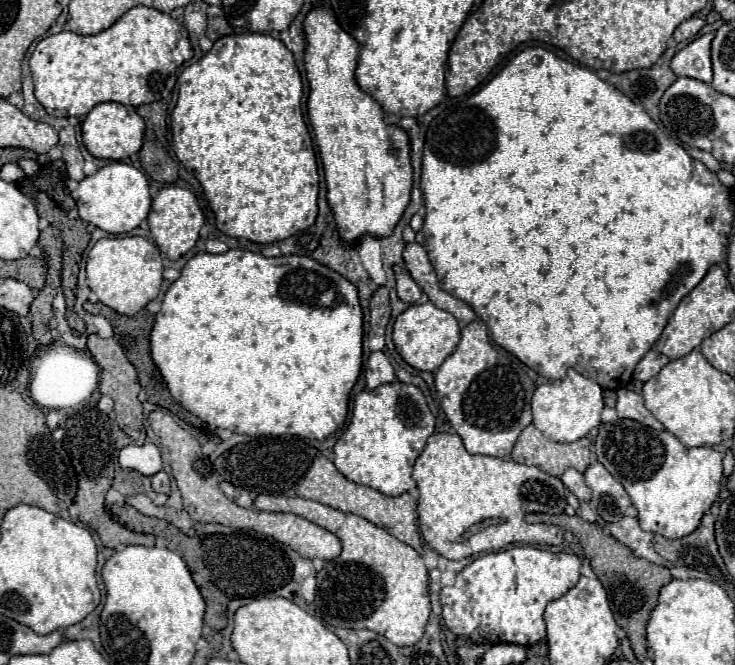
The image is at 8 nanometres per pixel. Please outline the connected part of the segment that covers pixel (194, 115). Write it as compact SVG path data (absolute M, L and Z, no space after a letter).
M260 32L222 36L206 56L180 72L178 86L180 96L170 114L174 152L186 168L196 172L216 214L218 230L232 238L272 244L290 238L294 230L310 228L318 215L320 178L314 144L300 108L302 78L284 42Z

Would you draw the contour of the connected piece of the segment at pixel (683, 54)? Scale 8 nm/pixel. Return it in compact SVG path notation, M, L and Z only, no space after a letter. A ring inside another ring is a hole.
M702 34L696 40L692 40L688 46L684 46L674 58L672 58L672 72L676 76L688 76L702 80L706 84L712 82L712 62L710 62L710 44L714 34Z

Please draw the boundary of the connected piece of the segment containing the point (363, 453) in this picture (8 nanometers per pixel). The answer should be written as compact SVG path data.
M390 382L376 390L364 390L354 398L352 420L334 446L334 464L350 482L370 486L386 496L400 496L416 488L412 466L432 432L434 416L420 388Z

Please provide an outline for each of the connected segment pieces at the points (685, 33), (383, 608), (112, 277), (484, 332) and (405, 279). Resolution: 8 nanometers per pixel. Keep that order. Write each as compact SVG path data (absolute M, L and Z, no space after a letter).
M692 16L688 20L684 20L676 30L674 30L674 40L676 42L682 42L682 40L690 40L694 38L704 26L704 20L700 20L698 16Z
M260 494L254 500L254 506L264 512L290 512L296 516L302 516L332 534L336 534L342 542L342 554L334 560L328 560L326 566L318 572L318 586L316 586L316 616L326 622L328 626L340 626L340 628L368 628L396 646L414 646L420 642L428 616L430 616L430 598L428 598L428 570L424 566L422 556L408 544L400 542L392 534L388 534L384 528L374 526L372 522L356 516L346 514L340 510L334 510L326 504L306 500L306 498L286 498L286 496L266 496Z
M142 236L102 238L88 252L86 276L96 299L114 308L118 314L134 316L150 300L154 300L162 286L162 256L156 244Z
M474 320L462 328L462 338L460 338L454 354L450 354L434 374L434 386L436 386L436 396L440 400L440 406L448 418L448 422L458 432L458 436L462 438L464 446L470 454L486 454L486 456L496 456L496 458L508 456L516 438L520 436L520 432L532 422L530 400L532 400L532 392L534 392L534 382L524 372L524 364L514 356L510 358L510 368L508 366L500 368L498 352L492 348L488 328L482 320Z
M394 266L394 274L396 274L396 292L400 296L402 302L406 304L416 304L422 296L420 286L410 278L410 274L402 268L402 266Z

